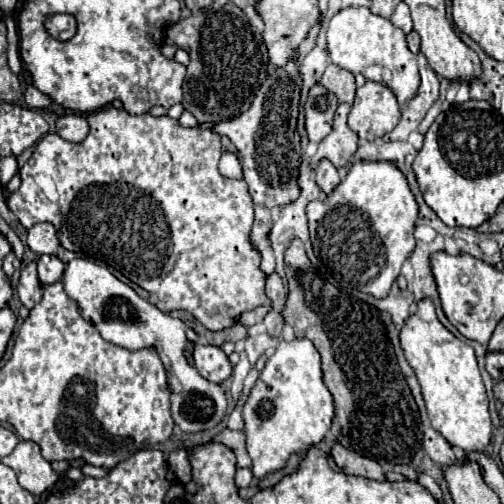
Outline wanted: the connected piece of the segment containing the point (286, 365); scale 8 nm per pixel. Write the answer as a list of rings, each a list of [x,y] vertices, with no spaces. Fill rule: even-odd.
[[[294,338],[290,342],[282,340],[276,348],[276,352],[268,358],[264,370],[260,372],[246,404],[242,410],[244,416],[244,432],[246,432],[246,448],[252,458],[252,472],[256,478],[262,478],[264,474],[272,470],[280,470],[290,454],[302,452],[308,446],[316,446],[326,432],[332,426],[334,418],[334,398],[324,384],[324,374],[322,374],[322,362],[320,354],[314,348],[314,344],[308,338]]]

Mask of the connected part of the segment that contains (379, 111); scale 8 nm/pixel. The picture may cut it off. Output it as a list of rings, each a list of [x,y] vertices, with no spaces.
[[[366,82],[356,92],[348,124],[368,140],[380,138],[400,122],[400,106],[394,92],[378,82]]]

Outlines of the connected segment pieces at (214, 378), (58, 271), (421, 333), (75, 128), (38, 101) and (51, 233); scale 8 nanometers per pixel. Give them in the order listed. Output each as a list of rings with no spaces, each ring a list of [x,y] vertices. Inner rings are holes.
[[[196,344],[194,352],[192,352],[192,358],[194,358],[196,370],[208,382],[220,384],[222,380],[226,380],[232,374],[232,366],[228,362],[228,356],[216,346]]]
[[[40,256],[38,260],[38,278],[42,284],[54,284],[62,278],[64,264],[56,256]]]
[[[430,300],[418,302],[416,312],[400,332],[400,344],[422,386],[432,428],[464,452],[486,452],[492,438],[492,422],[474,350],[440,324]]]
[[[68,114],[58,118],[56,128],[58,128],[58,134],[68,142],[82,142],[90,132],[88,120],[80,114]]]
[[[28,86],[28,88],[26,88],[24,100],[26,100],[26,106],[28,106],[28,108],[34,108],[34,110],[42,110],[42,108],[48,108],[48,106],[50,106],[48,96],[44,96],[44,94],[42,94],[40,90],[36,90],[34,86]]]
[[[42,222],[28,230],[28,248],[36,254],[56,254],[60,242],[56,238],[56,230],[52,224]]]

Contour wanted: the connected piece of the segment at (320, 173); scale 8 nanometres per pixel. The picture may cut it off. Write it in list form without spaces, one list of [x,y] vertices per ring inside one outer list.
[[[322,158],[314,170],[314,180],[318,182],[318,186],[330,194],[332,188],[336,188],[336,184],[340,182],[340,176],[338,176],[338,170],[336,166],[328,160],[328,158]]]

